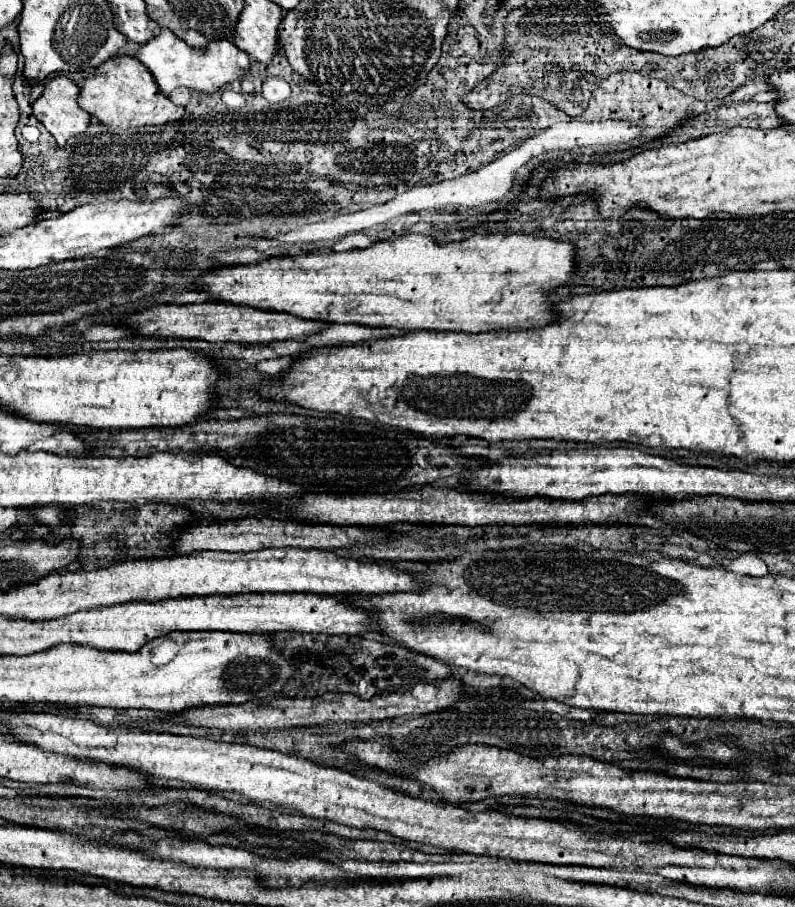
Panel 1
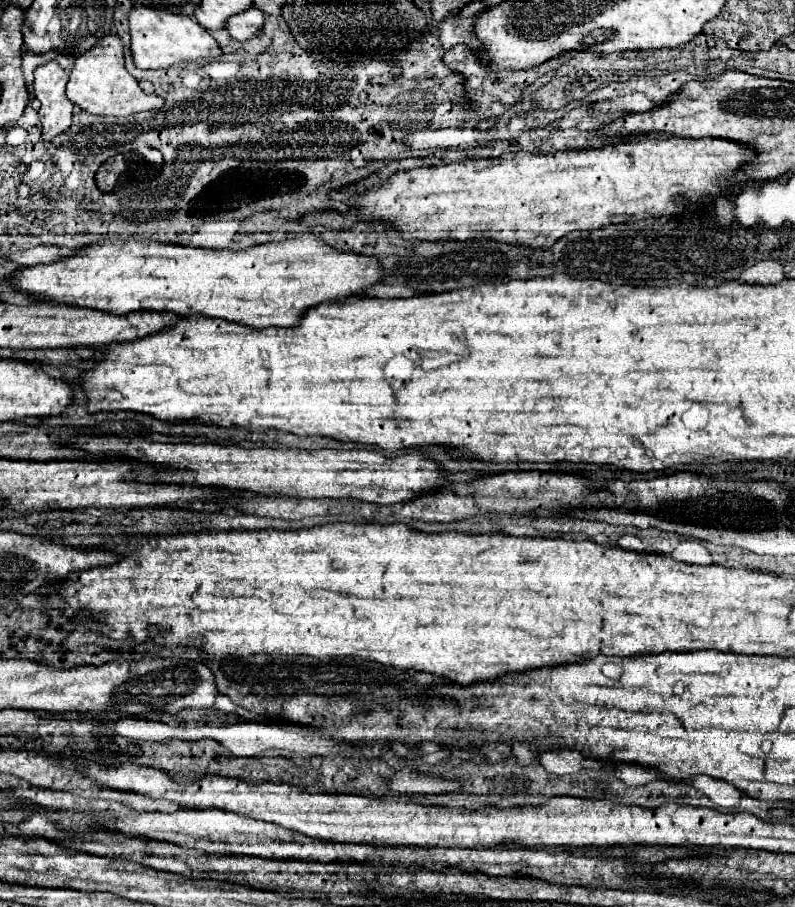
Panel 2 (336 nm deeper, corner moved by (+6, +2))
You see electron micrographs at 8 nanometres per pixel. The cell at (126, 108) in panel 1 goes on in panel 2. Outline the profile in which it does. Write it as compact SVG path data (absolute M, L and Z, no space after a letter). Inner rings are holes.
M105 36L105 40L99 40L93 48L89 48L89 52L77 56L67 82L67 98L81 110L101 116L129 116L143 110L159 110L163 106L163 98L145 94L123 64L125 58L121 38Z

